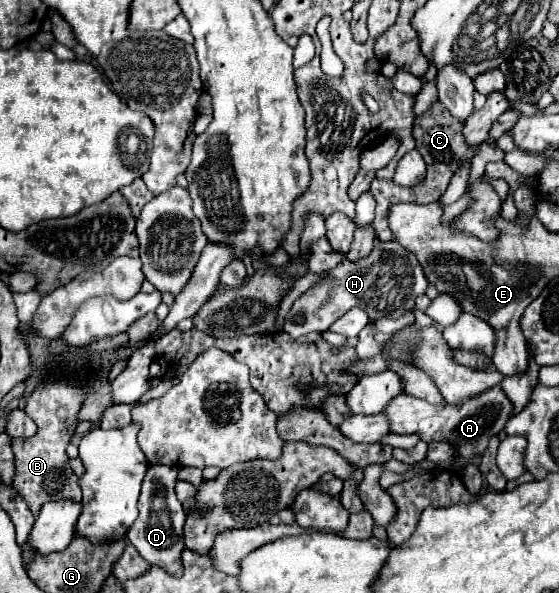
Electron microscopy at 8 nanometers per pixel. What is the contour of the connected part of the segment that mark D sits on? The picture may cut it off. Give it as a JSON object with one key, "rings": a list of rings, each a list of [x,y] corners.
{"rings":[[[148,466],[148,472],[142,482],[142,494],[138,500],[140,516],[132,524],[128,532],[128,542],[136,546],[142,558],[146,558],[150,564],[164,568],[166,572],[178,572],[182,574],[182,562],[180,554],[184,548],[184,522],[186,514],[182,512],[182,504],[178,502],[174,494],[174,484],[176,484],[176,474],[178,468],[174,466]]]}

